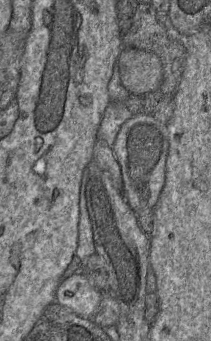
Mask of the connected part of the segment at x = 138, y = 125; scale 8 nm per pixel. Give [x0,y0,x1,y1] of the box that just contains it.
[112,112,169,214]

